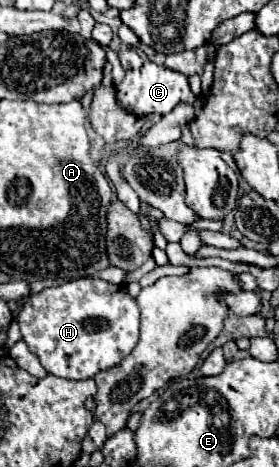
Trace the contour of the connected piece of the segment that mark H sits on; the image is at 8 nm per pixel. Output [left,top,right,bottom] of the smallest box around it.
[18,277,140,379]

